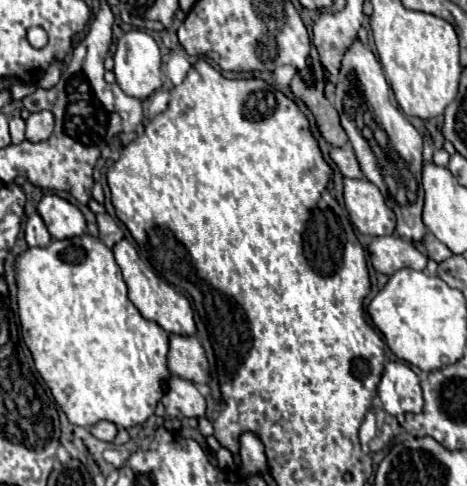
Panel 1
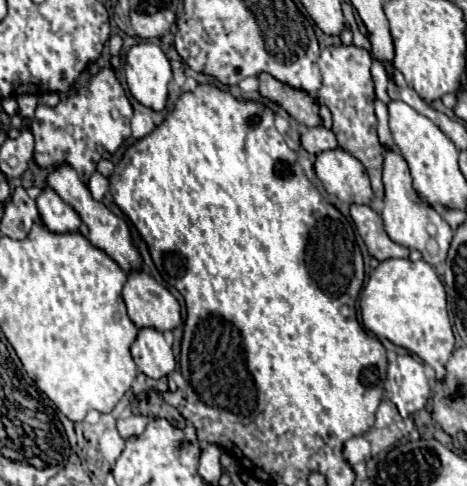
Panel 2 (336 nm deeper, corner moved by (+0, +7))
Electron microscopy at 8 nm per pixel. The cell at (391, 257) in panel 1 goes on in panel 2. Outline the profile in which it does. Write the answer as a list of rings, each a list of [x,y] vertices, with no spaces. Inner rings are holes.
[[[354,204],[350,208],[350,216],[362,236],[362,240],[368,246],[368,252],[376,260],[388,260],[388,258],[408,258],[410,250],[406,246],[400,246],[390,240],[390,236],[384,232],[384,224],[380,214],[376,214],[370,206],[358,206]]]

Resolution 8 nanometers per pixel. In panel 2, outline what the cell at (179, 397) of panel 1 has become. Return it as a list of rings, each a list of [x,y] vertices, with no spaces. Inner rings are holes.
[[[142,328],[134,346],[132,346],[132,358],[136,366],[154,380],[168,378],[176,372],[176,358],[172,348],[168,346],[162,332],[156,332],[152,328]]]

